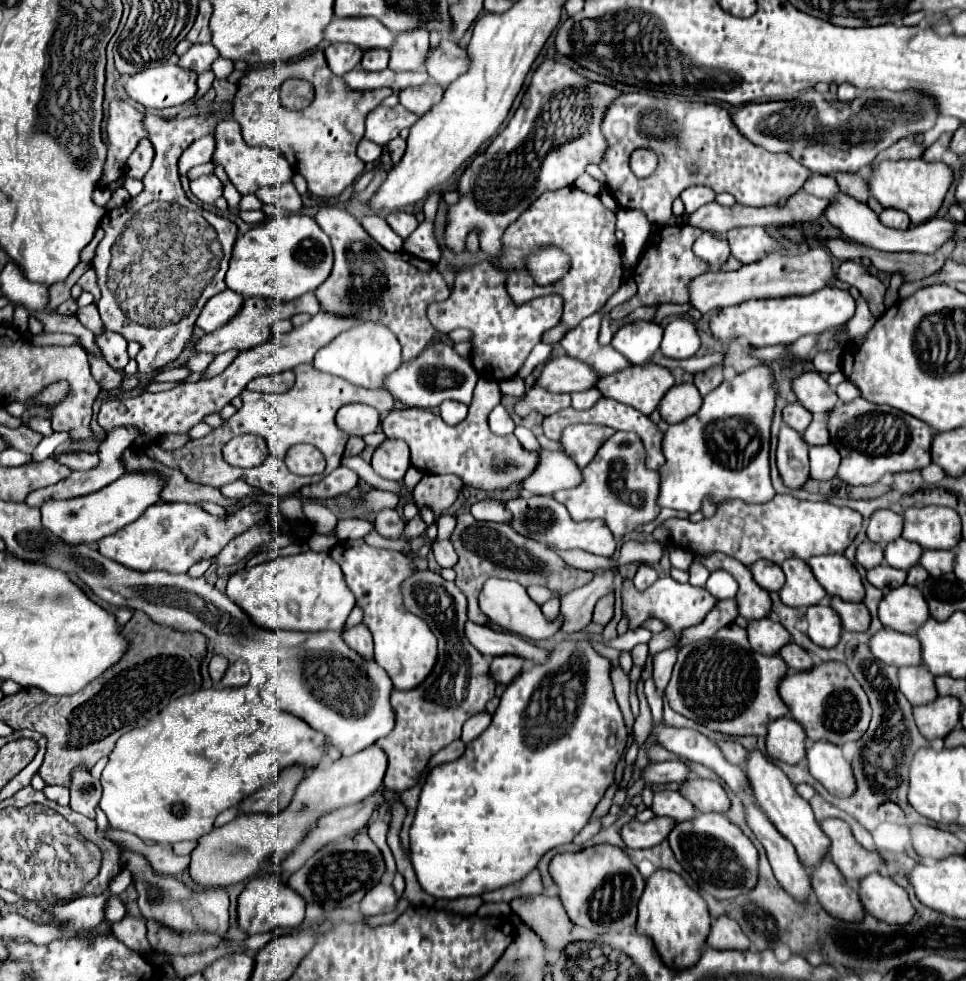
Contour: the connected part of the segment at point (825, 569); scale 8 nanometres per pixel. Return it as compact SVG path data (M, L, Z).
M844 555L812 557L808 565L830 597L840 597L852 603L864 599L862 577Z

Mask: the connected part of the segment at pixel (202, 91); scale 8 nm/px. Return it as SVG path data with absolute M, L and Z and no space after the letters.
M212 71L198 75L198 91L196 91L196 95L192 97L192 101L198 101L200 97L204 97L204 95L210 91L212 81L214 81L214 73L212 73Z

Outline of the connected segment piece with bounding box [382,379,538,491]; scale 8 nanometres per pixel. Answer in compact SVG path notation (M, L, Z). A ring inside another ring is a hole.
M479 379L468 407L468 417L450 427L442 421L440 415L434 415L428 409L392 409L382 421L382 429L390 439L402 439L408 443L412 453L412 465L424 473L454 473L464 485L476 489L506 489L516 481L524 481L536 467L536 453L526 451L516 435L498 437L488 427L488 413L501 401L501 392L497 381Z

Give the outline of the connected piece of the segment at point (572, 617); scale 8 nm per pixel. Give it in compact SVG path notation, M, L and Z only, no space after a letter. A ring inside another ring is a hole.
M606 571L604 575L596 573L594 579L582 587L582 589L574 589L572 593L568 593L566 597L562 597L562 607L560 613L564 615L564 633L574 633L574 631L582 631L584 627L590 625L592 621L592 613L594 613L594 605L596 601L606 595L608 591L614 591L612 585L612 573Z

